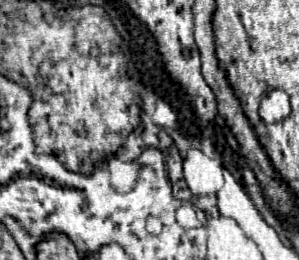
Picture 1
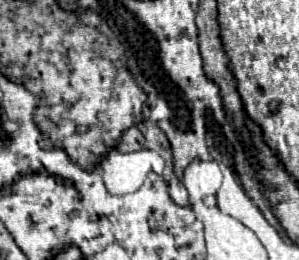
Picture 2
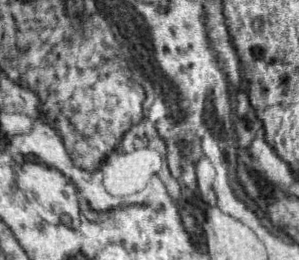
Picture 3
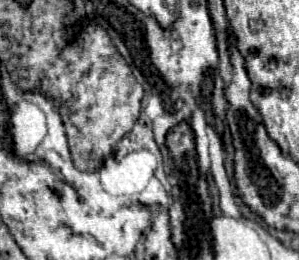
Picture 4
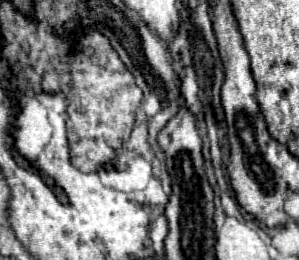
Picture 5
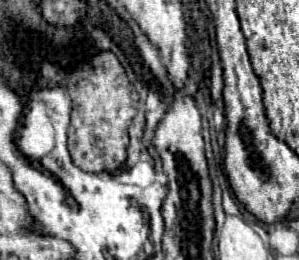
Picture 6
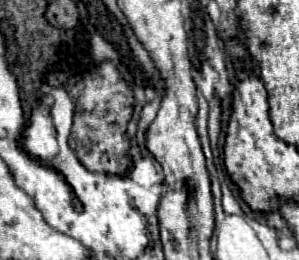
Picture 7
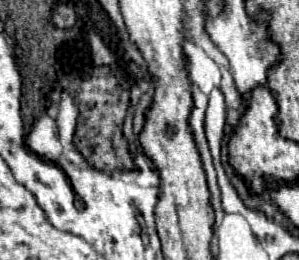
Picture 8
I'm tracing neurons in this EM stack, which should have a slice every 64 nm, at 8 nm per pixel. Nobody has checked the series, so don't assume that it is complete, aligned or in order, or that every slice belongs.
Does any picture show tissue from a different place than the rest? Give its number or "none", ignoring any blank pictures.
none

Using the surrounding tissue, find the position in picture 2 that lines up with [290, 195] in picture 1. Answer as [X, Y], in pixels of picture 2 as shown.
[288, 190]

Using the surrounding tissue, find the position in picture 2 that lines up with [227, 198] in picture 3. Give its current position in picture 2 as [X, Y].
[229, 199]

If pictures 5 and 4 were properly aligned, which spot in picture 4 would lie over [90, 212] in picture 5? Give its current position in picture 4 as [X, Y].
[90, 212]

